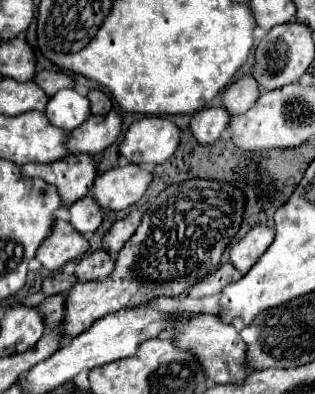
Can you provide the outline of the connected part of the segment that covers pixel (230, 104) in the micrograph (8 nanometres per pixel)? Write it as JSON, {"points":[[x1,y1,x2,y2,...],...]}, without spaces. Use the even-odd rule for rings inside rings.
{"points":[[243,75,221,93,221,107,229,115,241,115,255,105,259,97,257,81,251,75]]}

